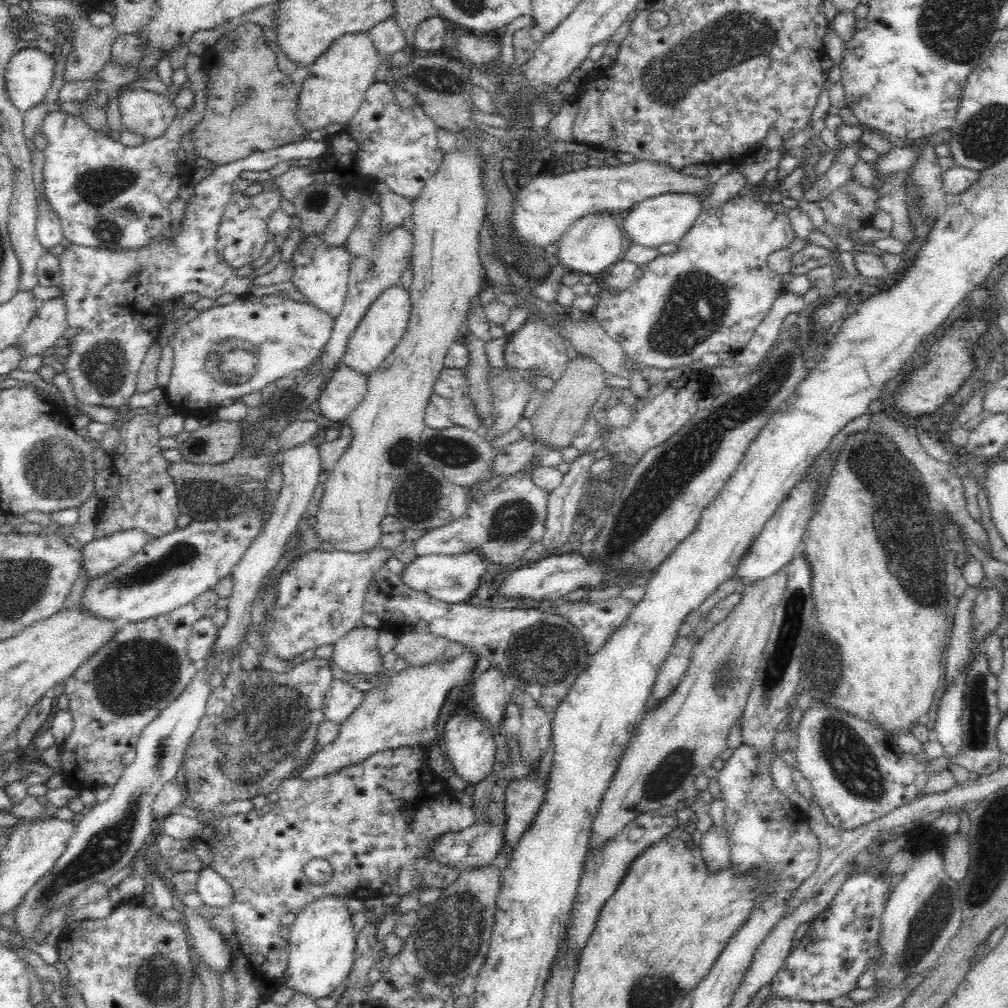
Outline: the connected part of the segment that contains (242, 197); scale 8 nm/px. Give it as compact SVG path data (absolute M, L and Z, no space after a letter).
M274 188L254 196L233 191L217 230L216 250L221 259L235 269L259 261L264 244L270 240L272 234L269 230L269 219L274 212L280 210L281 204L279 190Z

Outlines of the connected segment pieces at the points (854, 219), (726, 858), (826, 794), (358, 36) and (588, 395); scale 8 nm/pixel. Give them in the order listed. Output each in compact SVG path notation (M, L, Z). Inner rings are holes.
M850 178L826 200L819 202L818 206L824 211L826 221L831 225L841 226L841 231L845 233L848 229L857 231L868 226L872 212L877 210L877 198L878 193Z
M716 798L709 803L712 818L710 830L703 834L701 851L708 869L714 872L730 863L730 834L724 823L724 799Z
M818 698L803 711L795 731L798 739L797 764L811 784L813 796L822 809L823 817L828 824L840 830L867 825L875 818L920 797L920 789L928 782L928 778L949 765L945 755L928 762L920 761L910 752L904 752L899 746L890 744L886 729L882 729L880 725L840 707L832 707Z
M369 31L344 33L322 53L310 66L308 76L299 95L297 116L306 130L321 130L323 127L347 123L364 100L366 89L375 83L380 66L380 53Z
M578 353L576 358L569 360L561 377L546 392L545 399L531 417L534 438L537 436L560 450L569 446L572 439L582 430L588 411L598 400L600 392L607 386L607 377L602 365L586 354Z

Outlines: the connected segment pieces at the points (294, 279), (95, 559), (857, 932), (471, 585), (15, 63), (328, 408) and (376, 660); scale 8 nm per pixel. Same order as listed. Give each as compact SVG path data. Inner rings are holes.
M321 236L302 238L293 252L291 265L293 271L289 282L304 296L305 302L314 305L332 318L338 316L346 298L350 266L350 257L343 245L328 248L324 246Z
M131 528L118 531L107 537L95 538L84 546L83 563L88 571L88 577L100 576L124 560L146 547L146 543L155 538L150 533L140 529Z
M854 869L853 871L850 871L846 878L842 881L842 884L840 885L840 888L838 889L838 892L834 895L834 898L830 900L830 902L827 904L826 910L823 910L821 913L816 914L814 918L810 921L809 929L807 930L807 933L800 939L800 944L798 947L796 947L794 950L791 950L791 952L786 957L786 960L784 961L784 964L782 965L782 968L776 973L776 976L774 976L770 990L770 995L776 995L780 997L788 997L788 999L798 999L798 1000L804 1000L804 1001L812 1001L812 1002L820 1002L824 1001L826 1002L828 999L836 998L838 996L845 996L845 993L851 990L852 988L856 987L856 980L860 974L862 974L864 970L864 965L866 961L869 961L869 964L866 964L866 966L870 965L870 960L872 963L875 962L877 959L877 956L879 955L879 948L877 948L877 934L879 933L879 928L881 927L880 917L883 911L883 908L885 907L886 898L888 897L887 894L888 890L888 881L882 881L880 877L870 877L866 875L866 873L862 871L856 871ZM844 960L848 960L850 962L850 966L848 970L842 969L842 962Z
M469 552L456 557L444 555L427 555L417 557L413 562L405 565L399 574L404 586L418 592L428 594L430 597L448 604L456 602L465 603L484 576L488 563L478 552Z
M22 48L12 55L4 74L8 99L21 112L44 100L53 80L55 64L37 48Z
M339 364L318 397L319 420L337 426L364 400L367 377Z
M357 626L350 630L344 638L336 641L326 652L338 668L360 675L371 677L381 673L381 658L376 641L379 631L376 628Z

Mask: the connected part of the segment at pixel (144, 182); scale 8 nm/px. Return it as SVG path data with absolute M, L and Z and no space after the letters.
M190 53L187 57L186 63L185 69L187 77L192 83L192 90L194 91L194 100L192 100L190 110L180 110L178 114L176 114L174 122L171 122L170 126L168 126L162 136L156 139L146 139L144 144L141 146L130 147L122 145L119 141L115 142L102 130L96 131L92 127L88 126L88 124L77 115L62 112L61 110L48 112L46 114L44 121L40 125L41 131L46 137L46 141L48 141L46 149L44 150L45 161L42 170L42 186L44 188L45 198L53 207L53 210L56 210L56 213L60 218L63 227L63 236L66 237L70 243L110 249L117 249L118 247L122 247L124 249L135 249L148 244L152 239L165 239L172 234L171 218L170 212L168 212L168 207L171 201L178 196L179 186L191 182L190 174L192 172L192 165L188 162L188 154L181 146L181 136L190 134L193 128L200 123L200 120L202 120L205 116L205 109L207 106L207 100L203 97L203 95L207 92L208 82L206 74L204 74L204 70L202 70L202 60L200 59L200 55Z

